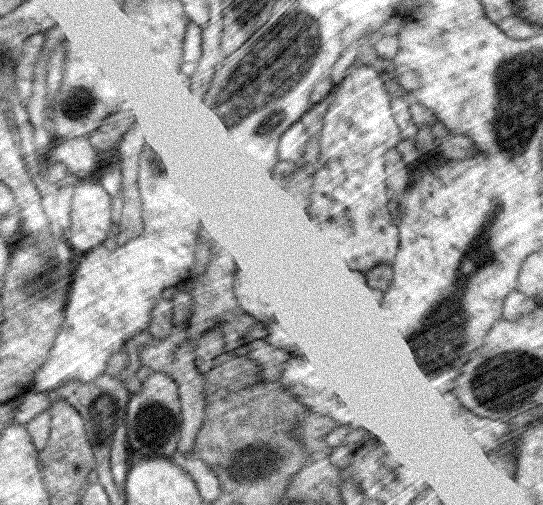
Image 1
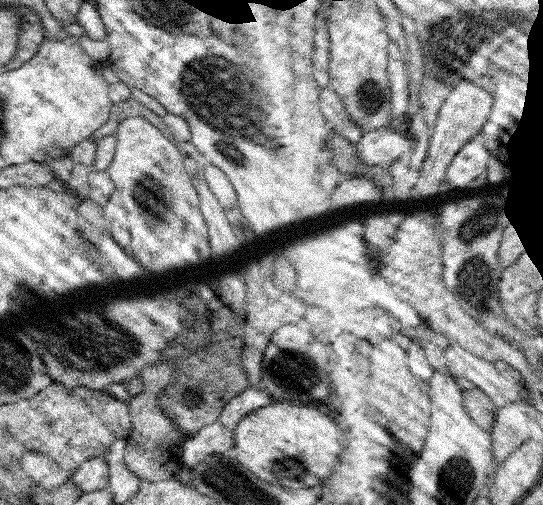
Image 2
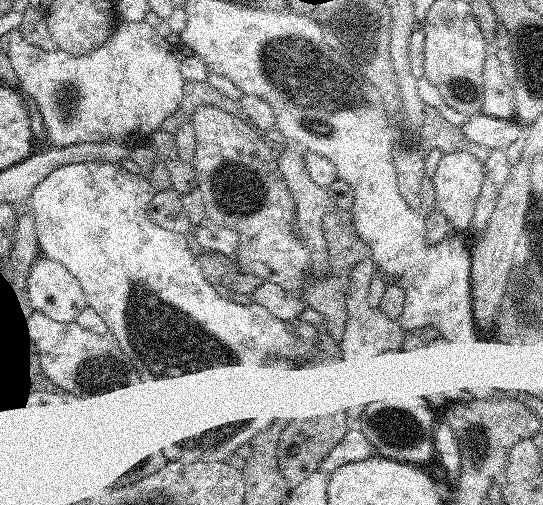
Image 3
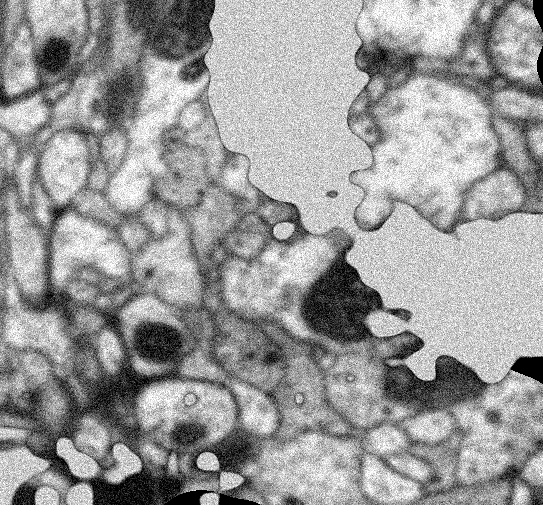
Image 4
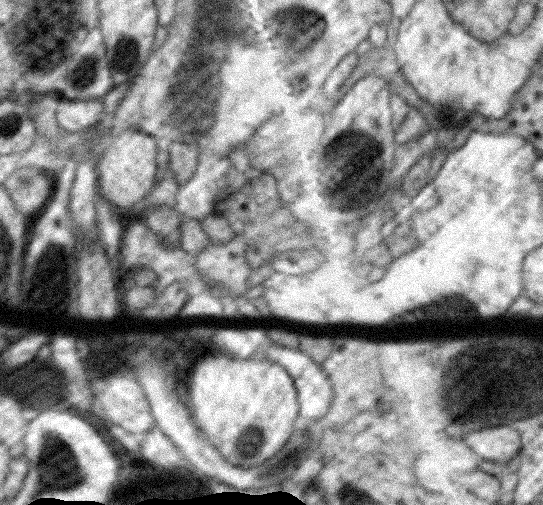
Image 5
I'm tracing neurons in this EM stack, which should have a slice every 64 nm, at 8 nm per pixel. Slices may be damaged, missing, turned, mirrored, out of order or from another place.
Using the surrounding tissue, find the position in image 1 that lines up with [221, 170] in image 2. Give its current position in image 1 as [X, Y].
[286, 132]

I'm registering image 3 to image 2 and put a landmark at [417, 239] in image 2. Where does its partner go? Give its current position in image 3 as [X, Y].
[522, 287]

